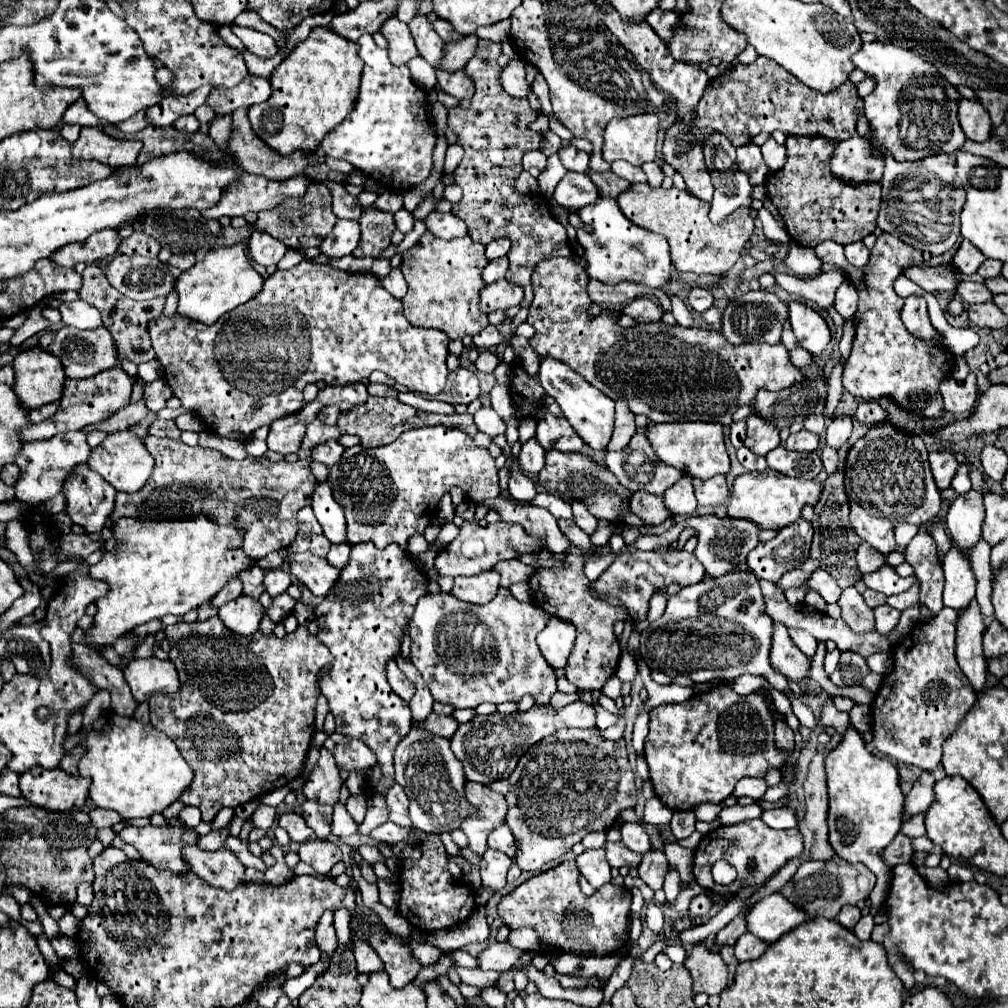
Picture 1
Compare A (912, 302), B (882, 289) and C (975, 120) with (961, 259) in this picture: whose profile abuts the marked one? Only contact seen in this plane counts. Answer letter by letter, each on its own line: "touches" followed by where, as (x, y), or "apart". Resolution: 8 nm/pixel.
A: apart
B: apart
C: apart

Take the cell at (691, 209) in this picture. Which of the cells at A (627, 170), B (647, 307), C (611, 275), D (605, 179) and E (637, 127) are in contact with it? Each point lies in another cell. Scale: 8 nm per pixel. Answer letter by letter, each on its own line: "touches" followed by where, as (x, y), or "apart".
A: touches (638, 182)
B: apart
C: touches (647, 230)
D: touches (625, 191)
E: apart

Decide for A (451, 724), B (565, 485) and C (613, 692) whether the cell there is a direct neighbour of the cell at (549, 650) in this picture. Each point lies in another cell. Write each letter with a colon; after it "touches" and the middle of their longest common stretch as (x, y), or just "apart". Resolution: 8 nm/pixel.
A: apart
B: apart
C: apart

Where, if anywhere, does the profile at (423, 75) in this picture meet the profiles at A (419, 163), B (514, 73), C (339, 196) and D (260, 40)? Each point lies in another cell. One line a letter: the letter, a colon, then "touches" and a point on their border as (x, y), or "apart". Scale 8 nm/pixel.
A: touches (414, 80)
B: apart
C: apart
D: apart

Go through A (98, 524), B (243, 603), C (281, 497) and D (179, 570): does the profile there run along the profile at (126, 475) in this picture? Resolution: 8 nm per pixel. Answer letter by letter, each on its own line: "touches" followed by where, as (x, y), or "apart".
A: touches (102, 477)
B: apart
C: touches (149, 475)
D: apart

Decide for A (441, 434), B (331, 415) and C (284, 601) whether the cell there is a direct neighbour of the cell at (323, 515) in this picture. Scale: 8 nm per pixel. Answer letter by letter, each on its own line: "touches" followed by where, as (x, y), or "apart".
A: touches (340, 507)
B: apart
C: apart

